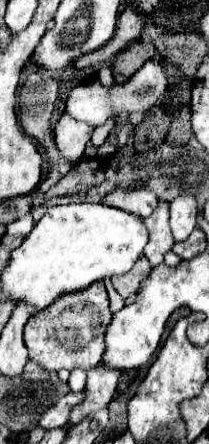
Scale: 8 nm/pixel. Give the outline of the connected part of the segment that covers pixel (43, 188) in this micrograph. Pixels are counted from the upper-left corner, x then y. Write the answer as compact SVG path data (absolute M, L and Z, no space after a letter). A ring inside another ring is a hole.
M37 70L33 74L27 76L25 84L21 86L21 96L27 96L27 98L21 98L19 100L19 122L25 130L25 134L29 134L31 138L35 138L43 150L45 150L45 160L47 160L47 166L49 166L49 172L47 172L47 178L39 184L37 192L47 192L53 184L57 184L67 172L73 170L73 166L69 166L69 162L65 162L63 158L59 158L57 154L57 146L55 146L55 138L53 138L53 130L51 130L51 116L55 112L55 104L57 104L57 92L59 92L59 82L55 82L51 78L49 72L45 70Z

